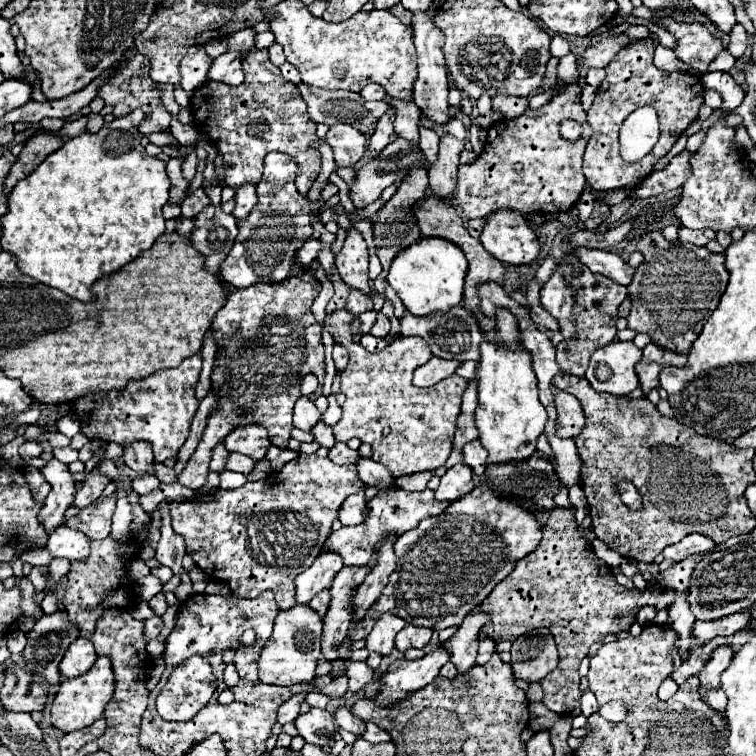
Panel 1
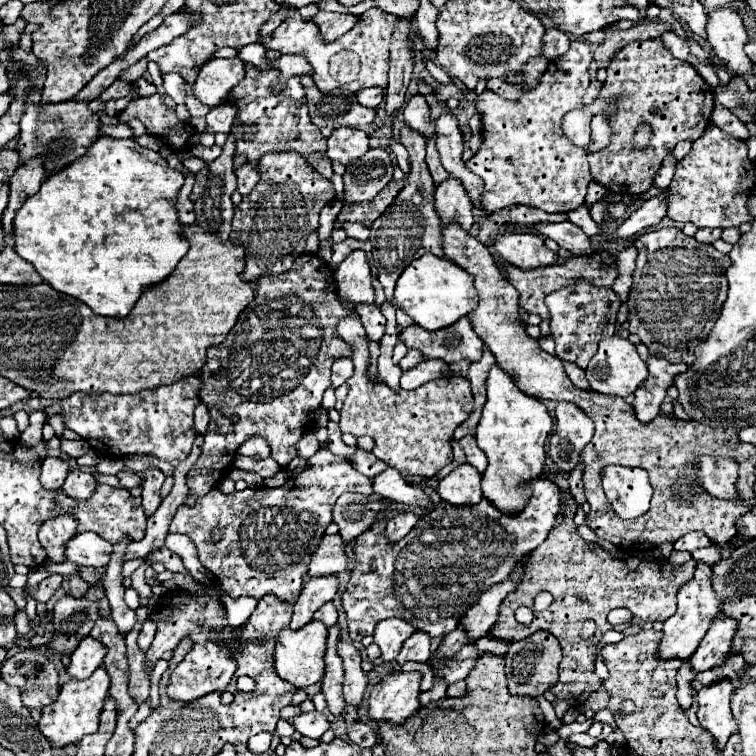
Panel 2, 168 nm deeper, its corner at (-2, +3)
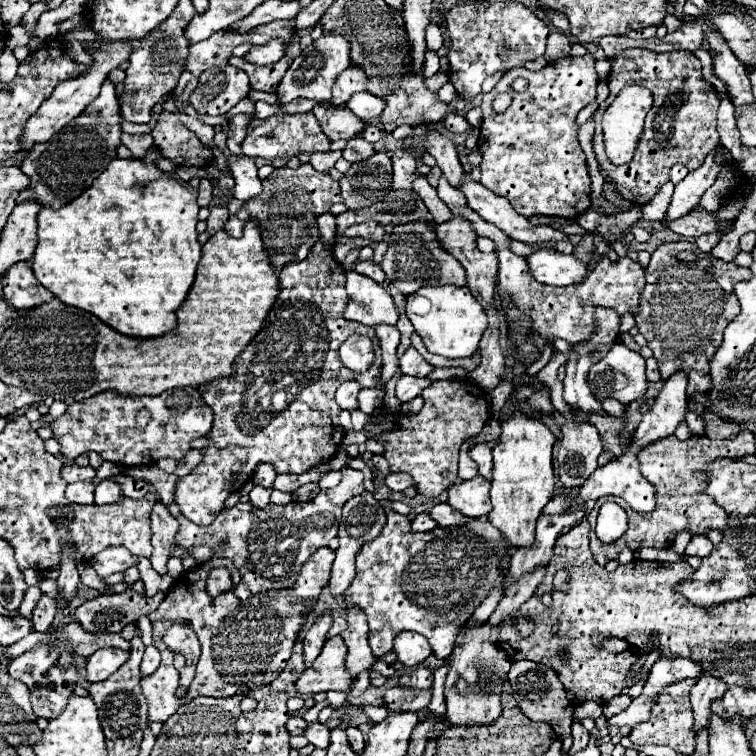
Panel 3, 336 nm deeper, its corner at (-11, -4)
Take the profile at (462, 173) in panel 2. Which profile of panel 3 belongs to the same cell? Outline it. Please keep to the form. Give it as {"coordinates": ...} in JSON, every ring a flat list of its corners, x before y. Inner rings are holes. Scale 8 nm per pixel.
{"coordinates":[[465,173,465,179,463,179,463,183,461,183,461,187,459,187,461,191,463,191,463,195,467,197,467,203,479,213,479,217,483,217,487,223,493,223,495,227,499,227,501,231,505,231,511,239,517,239,517,241,523,241,523,243,529,243,529,245,555,245,555,243,559,243,559,241,571,241,569,239,569,235,565,235,563,231,559,231,559,229,553,229,553,227,549,227,549,225,533,225,529,219,523,219,523,215,519,215,513,207,511,207,511,203,507,201,507,199,503,199,501,195,495,195,493,191,489,191,487,187,483,187,481,183,477,183,477,181,473,181,471,179,471,173]]}

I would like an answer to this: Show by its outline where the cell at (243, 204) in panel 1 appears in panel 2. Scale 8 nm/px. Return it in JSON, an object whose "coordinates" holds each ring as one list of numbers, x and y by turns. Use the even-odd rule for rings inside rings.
{"coordinates":[[242,164,240,168,234,168,234,174,238,178,238,192,242,196,250,194,252,188,256,186,256,182,260,180,260,174,258,174,258,170,252,164]]}

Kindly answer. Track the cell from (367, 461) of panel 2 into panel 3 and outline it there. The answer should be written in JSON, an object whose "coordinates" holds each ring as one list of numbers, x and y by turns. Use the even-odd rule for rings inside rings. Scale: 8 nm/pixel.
{"coordinates":[[389,473,385,477,385,485,391,489,391,491,405,491,407,487,415,485,415,481,411,479,411,475,407,473]]}

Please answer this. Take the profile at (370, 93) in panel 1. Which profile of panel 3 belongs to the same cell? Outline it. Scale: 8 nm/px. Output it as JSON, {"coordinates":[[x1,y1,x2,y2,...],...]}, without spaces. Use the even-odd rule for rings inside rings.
{"coordinates":[[367,91,355,93,355,95,347,101,347,107,349,107,359,119,363,119,363,121,373,121,373,119,377,119,377,117,383,113,385,105,387,105,385,99,379,99,377,95,371,95,371,93,367,93]]}

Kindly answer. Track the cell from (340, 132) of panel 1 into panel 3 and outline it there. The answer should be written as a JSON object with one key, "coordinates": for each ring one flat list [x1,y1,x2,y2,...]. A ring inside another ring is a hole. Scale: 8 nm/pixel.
{"coordinates":[[361,135,353,137,347,141,347,147,343,149,343,157,349,161,349,163,357,163,357,161,363,161,363,159,369,159,371,155,375,155,375,149,369,141,365,141]]}

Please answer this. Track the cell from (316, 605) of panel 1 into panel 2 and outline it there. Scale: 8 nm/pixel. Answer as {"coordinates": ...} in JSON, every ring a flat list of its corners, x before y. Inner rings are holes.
{"coordinates":[[326,602,316,614,314,614,314,620,320,620,324,622,328,628,338,620,338,612,336,612,336,606,332,602]]}

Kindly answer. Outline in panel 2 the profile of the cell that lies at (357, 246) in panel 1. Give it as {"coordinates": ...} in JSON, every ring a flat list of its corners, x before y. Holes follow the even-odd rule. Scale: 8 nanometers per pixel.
{"coordinates":[[362,250,352,252,334,272,338,294,342,300,350,300,350,304,372,304,374,288,370,266,366,262,366,254]]}

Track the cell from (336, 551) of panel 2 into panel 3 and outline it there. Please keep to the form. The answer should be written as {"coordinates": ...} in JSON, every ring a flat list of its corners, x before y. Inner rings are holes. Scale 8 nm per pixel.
{"coordinates":[[321,547,311,555,311,559,303,565,299,579,291,591,271,591,267,595,253,595,247,603,239,603,233,593,225,591,217,597,207,593,207,575,215,567,225,567,231,573,233,583,239,583,239,571,229,559,209,559,191,571,185,571,167,591,163,603,157,611,149,615,153,623,153,645,161,651,161,665,149,677,141,679,141,689,149,705,149,721,167,721,171,713,179,707,175,699,175,689,179,685,179,673,173,667,173,651,163,643,165,631,175,625,189,625,201,641,201,657,197,663,195,681,191,683,189,697,229,697,235,693,249,691,249,677,255,673,279,673,283,671,287,659,291,657,293,641,301,629,301,617,311,611,311,607,303,607,301,603,307,599,317,599,321,589,329,581,329,571,335,561,335,551,329,547]]}

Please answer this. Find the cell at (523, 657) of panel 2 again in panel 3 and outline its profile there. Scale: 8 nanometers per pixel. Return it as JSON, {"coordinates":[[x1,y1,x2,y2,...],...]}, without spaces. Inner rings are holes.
{"coordinates":[[513,661,509,675,507,675,511,687,513,687,513,697,519,705,519,709,529,717,531,721,547,721,559,737,569,737,571,735,571,723,573,723,573,707,565,695,565,687,559,681,557,671,543,663,535,661]]}

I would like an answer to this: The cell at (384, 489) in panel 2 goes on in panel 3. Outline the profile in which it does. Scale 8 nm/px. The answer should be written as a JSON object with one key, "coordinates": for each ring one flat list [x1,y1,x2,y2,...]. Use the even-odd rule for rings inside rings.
{"coordinates":[[437,503,437,505,431,505,429,515,431,515,431,519,435,519,437,525,441,525,441,527,467,523,467,517,461,515,459,511,455,511,455,509,451,509,449,503]]}

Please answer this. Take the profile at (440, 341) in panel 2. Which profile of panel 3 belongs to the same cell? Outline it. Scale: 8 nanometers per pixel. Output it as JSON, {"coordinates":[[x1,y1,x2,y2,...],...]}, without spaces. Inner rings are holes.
{"coordinates":[[409,347,405,351,405,355,399,361,399,367,405,375,415,375,415,377,427,377,433,371,433,365,427,363,415,347]]}

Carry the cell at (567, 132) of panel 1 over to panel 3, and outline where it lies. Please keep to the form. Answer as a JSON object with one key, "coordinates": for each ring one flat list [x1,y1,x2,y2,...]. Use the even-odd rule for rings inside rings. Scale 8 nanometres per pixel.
{"coordinates":[[627,49,611,59,611,75,608,77,609,96,599,107,605,110,615,99,615,95,625,85,641,85,653,93,653,107,647,113,647,125,637,143,635,157,629,165,611,165,606,156,601,113,593,115,595,137,593,149,603,167,605,175,615,183,619,195,631,203,645,205,653,199,663,183,669,181,669,169,675,163,683,163,689,171,695,171,703,159,715,151,719,143,717,133,717,109,719,95,711,83,701,75,701,63,691,51,671,51,653,53,649,49]]}

